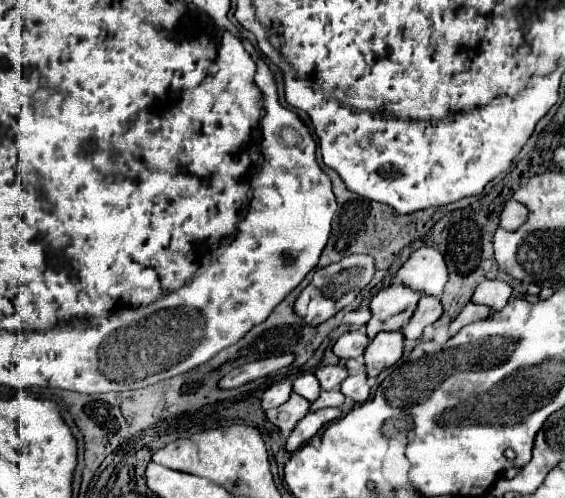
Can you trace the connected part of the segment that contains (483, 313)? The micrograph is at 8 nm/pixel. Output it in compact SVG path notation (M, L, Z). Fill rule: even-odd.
M466 304L464 306L464 310L458 314L458 318L450 324L450 336L454 336L462 326L466 326L466 324L472 324L472 322L478 322L478 320L484 320L484 318L488 318L490 316L490 312L488 312L488 308L484 308L484 306L476 306L476 304Z

